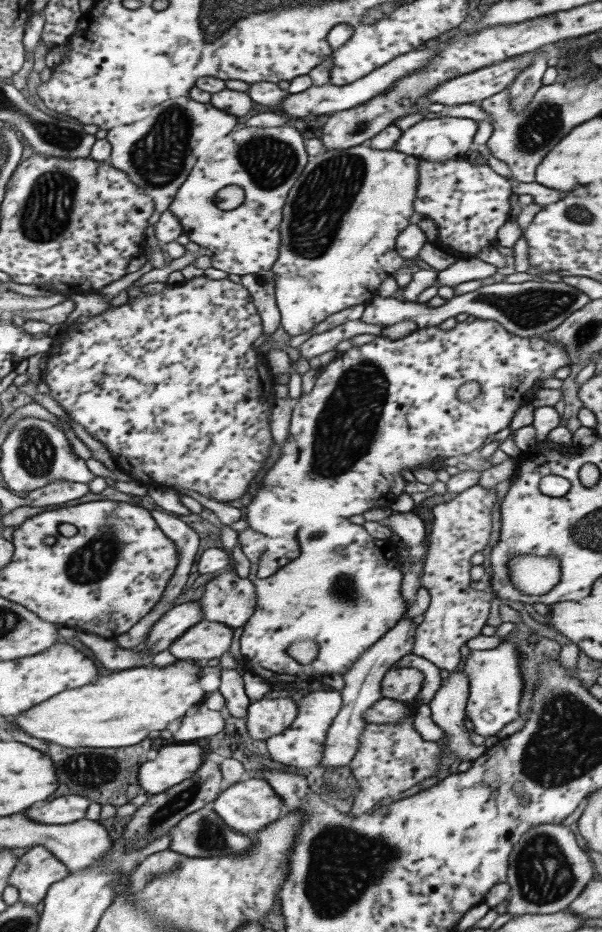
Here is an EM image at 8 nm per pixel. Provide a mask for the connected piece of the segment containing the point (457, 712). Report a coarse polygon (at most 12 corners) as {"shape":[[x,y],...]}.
{"shape":[[449,672],[428,702],[443,731],[447,756],[473,761],[463,725],[468,697],[464,672]]}

